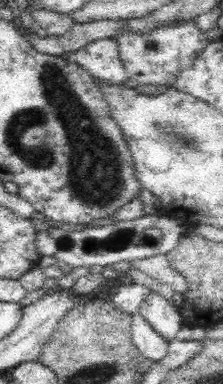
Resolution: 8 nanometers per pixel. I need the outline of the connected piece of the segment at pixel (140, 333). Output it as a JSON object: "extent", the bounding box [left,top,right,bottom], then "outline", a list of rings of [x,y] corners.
{"extent":[131,311,168,362],"outline":[[[138,311],[131,313],[133,315],[133,344],[134,347],[141,352],[142,359],[153,360],[153,362],[161,362],[168,354],[168,342],[157,334],[145,322]]]}

